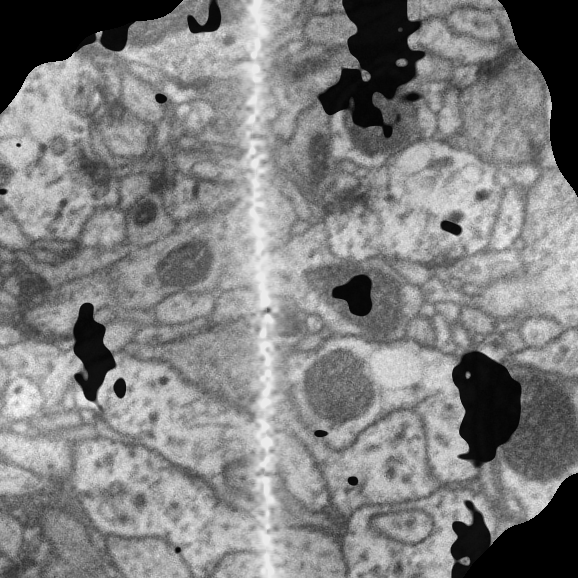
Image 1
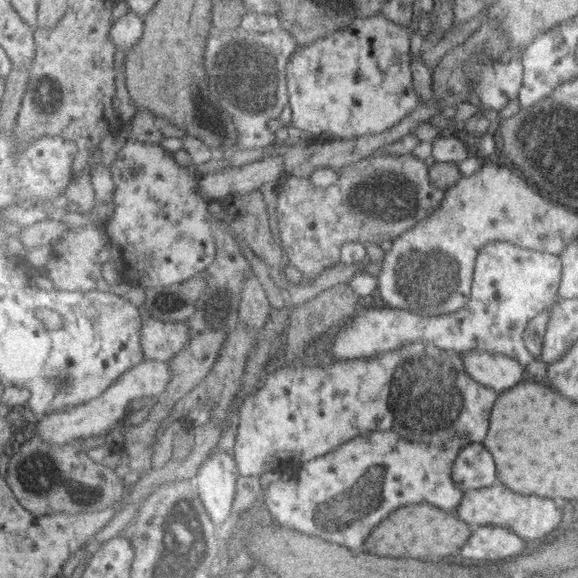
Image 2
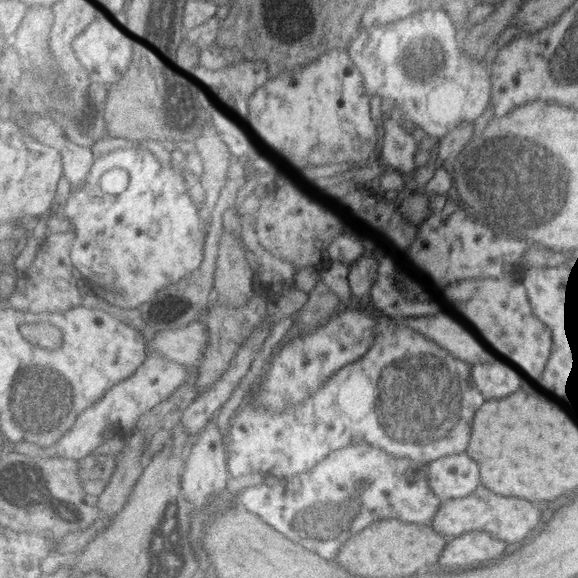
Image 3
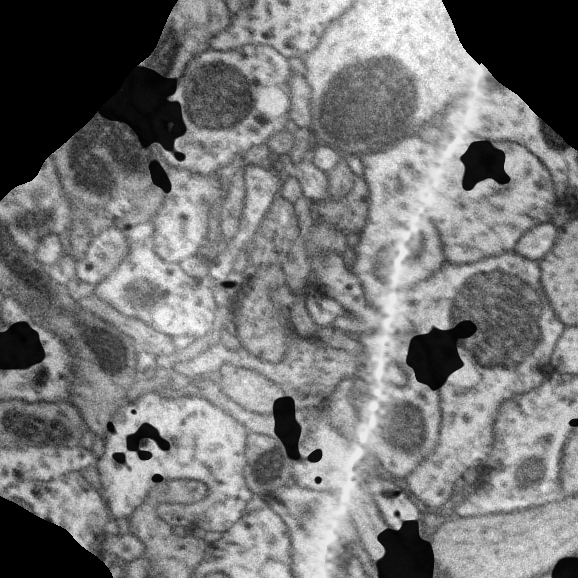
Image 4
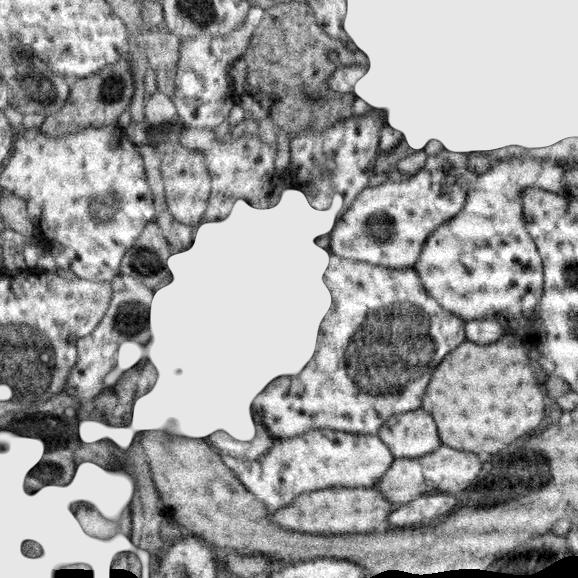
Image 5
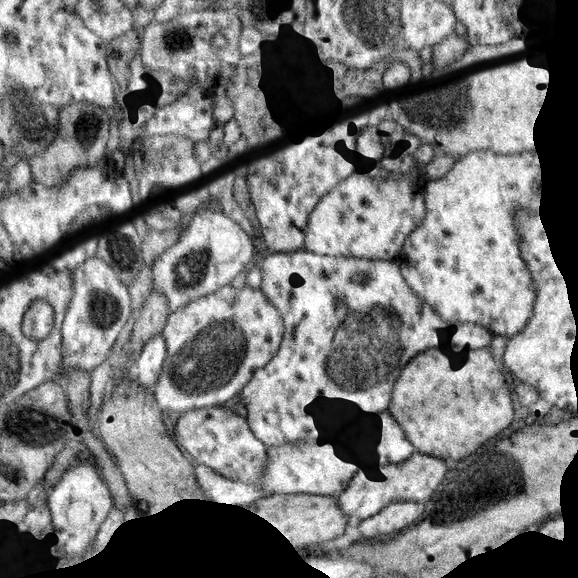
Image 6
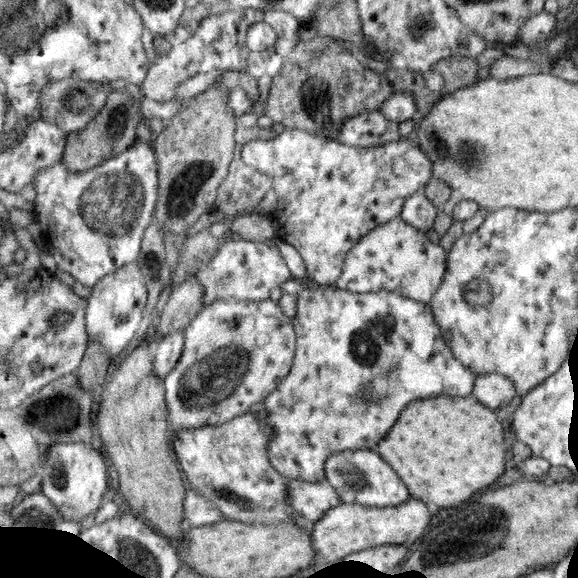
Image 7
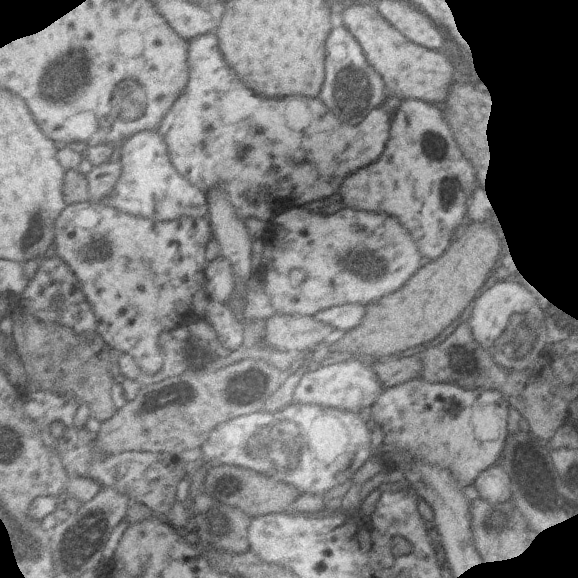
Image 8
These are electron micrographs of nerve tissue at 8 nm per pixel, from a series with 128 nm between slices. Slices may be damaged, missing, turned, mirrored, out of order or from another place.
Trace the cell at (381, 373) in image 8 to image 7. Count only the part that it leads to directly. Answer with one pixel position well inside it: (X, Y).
(93, 372)

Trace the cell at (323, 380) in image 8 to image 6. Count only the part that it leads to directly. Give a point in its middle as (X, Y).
(101, 302)

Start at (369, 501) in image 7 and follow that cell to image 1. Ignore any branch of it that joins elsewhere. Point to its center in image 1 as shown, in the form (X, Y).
(238, 573)

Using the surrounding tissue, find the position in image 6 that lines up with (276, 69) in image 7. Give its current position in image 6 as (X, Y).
(237, 79)

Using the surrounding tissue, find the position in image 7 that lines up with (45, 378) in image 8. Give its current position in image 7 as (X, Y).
(307, 59)

